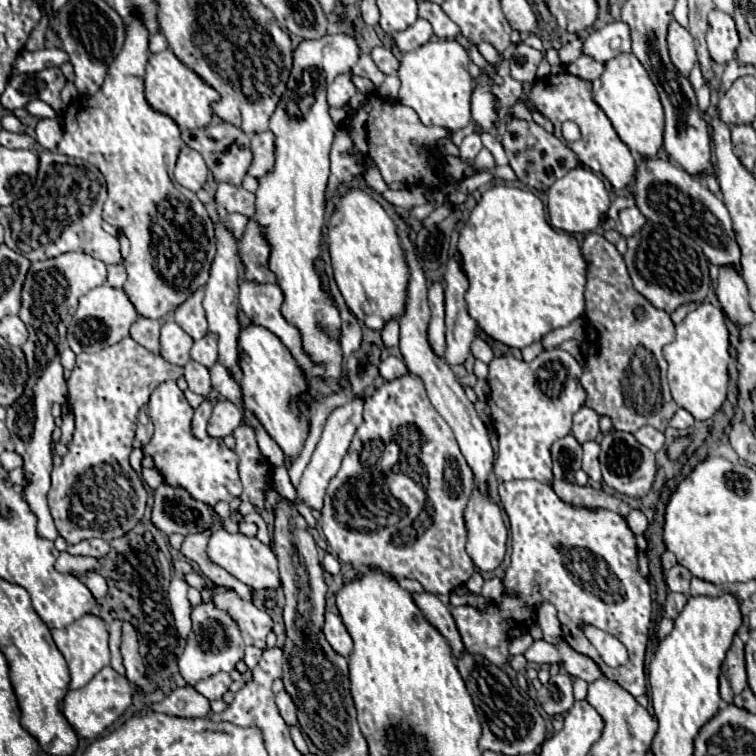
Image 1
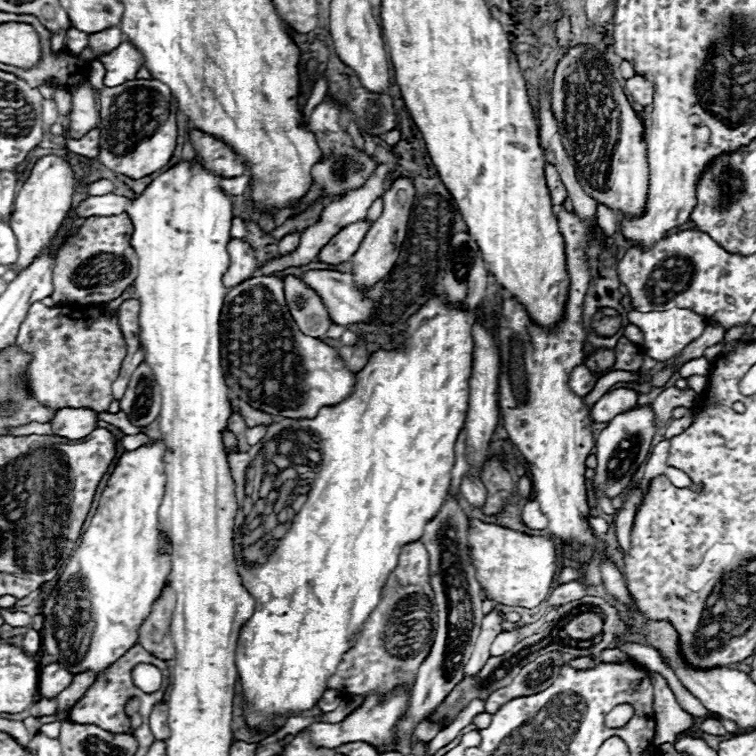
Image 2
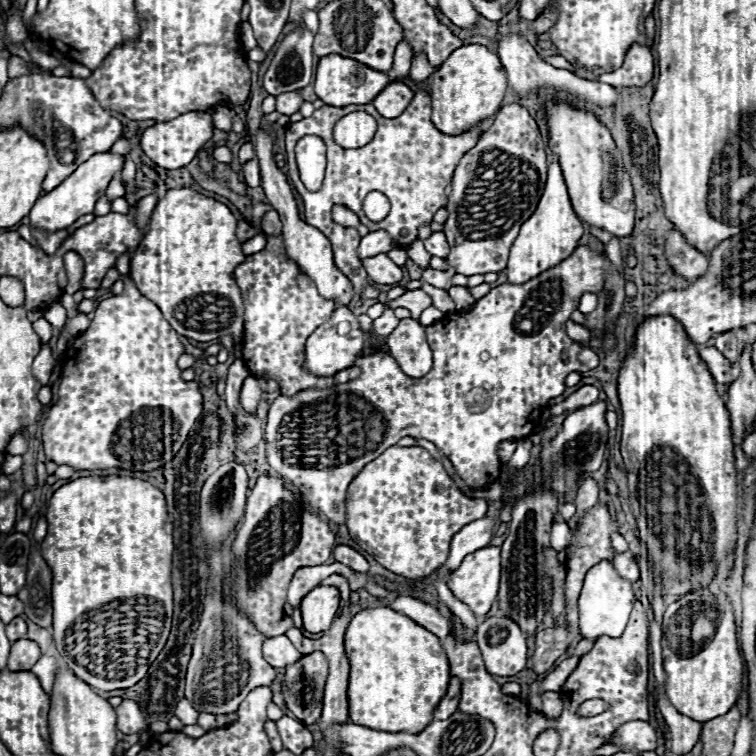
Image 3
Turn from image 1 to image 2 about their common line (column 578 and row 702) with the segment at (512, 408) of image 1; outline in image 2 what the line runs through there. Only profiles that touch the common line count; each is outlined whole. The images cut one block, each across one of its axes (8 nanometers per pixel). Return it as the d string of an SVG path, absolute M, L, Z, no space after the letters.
M394 692L390 696L386 696L382 702L378 702L376 696L368 696L364 700L364 704L360 708L356 708L346 720L338 722L338 724L328 724L328 722L314 722L310 726L306 726L302 732L306 732L310 736L310 742L314 746L322 746L322 748L338 748L340 744L348 744L348 742L368 742L368 744L386 744L392 740L390 730L392 726L406 714L410 702L410 692Z

